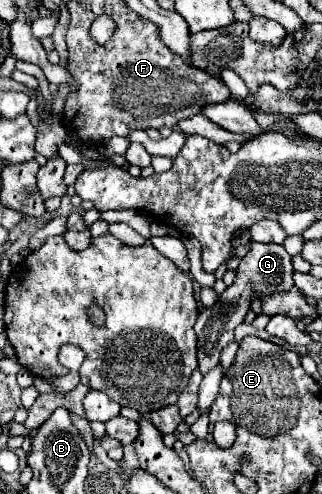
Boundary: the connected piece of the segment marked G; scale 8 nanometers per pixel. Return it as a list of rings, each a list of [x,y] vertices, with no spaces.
[[[252,242],[250,252],[242,258],[236,280],[232,286],[228,286],[216,300],[214,306],[200,312],[198,322],[194,326],[198,336],[198,370],[206,374],[220,362],[220,352],[230,340],[234,340],[234,328],[244,322],[244,316],[250,310],[250,304],[254,298],[262,300],[266,296],[272,296],[276,292],[286,292],[294,286],[294,268],[292,268],[292,256],[284,250],[280,244],[258,244]]]

